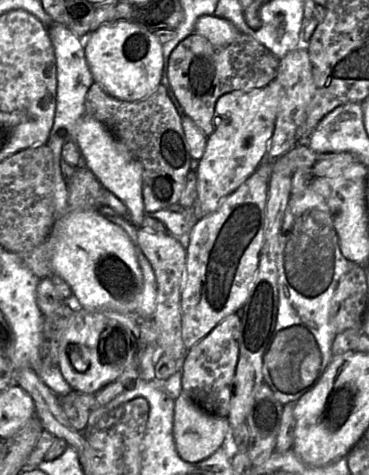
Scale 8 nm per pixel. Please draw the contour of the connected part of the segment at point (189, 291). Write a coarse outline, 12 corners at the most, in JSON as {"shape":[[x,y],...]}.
{"shape":[[271,161],[187,238],[189,350],[245,304],[264,239]]}

